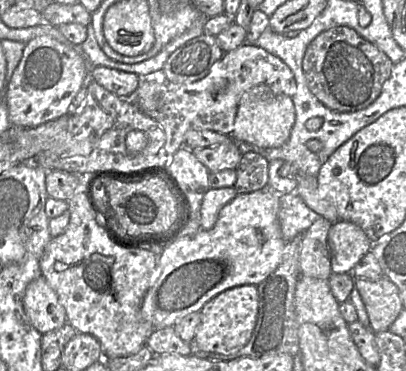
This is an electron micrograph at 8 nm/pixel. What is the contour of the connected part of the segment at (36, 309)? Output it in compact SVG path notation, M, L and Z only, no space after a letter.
M42 275L26 287L23 305L31 324L42 335L67 323L64 307Z

